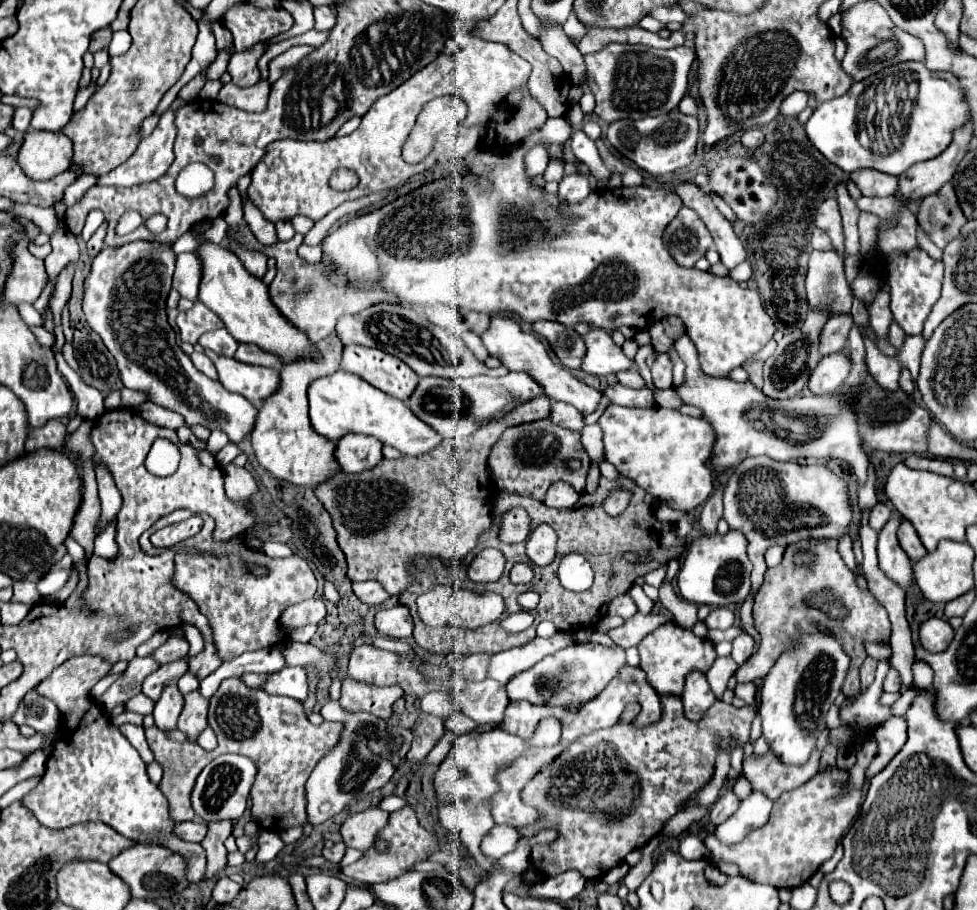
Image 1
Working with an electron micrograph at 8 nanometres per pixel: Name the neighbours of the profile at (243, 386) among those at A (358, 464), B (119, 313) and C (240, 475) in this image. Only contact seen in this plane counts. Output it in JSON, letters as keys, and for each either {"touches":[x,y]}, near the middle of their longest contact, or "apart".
{"A":"apart","B":{"touches":[237,393]},"C":"apart"}

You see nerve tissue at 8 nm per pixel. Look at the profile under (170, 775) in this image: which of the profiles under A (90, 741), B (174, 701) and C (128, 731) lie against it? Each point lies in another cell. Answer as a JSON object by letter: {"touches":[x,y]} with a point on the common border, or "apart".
{"A":{"touches":[167,803]},"B":{"touches":[160,729]},"C":{"touches":[148,745]}}

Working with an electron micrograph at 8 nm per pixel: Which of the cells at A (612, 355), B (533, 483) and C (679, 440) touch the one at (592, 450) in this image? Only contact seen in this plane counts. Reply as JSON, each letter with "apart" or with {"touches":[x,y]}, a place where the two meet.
{"A":"apart","B":{"touches":[583,448]},"C":{"touches":[602,439]}}

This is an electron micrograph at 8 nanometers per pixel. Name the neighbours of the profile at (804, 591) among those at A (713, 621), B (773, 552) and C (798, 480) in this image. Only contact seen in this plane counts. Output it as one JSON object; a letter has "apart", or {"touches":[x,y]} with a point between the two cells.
{"A":"apart","B":{"touches":[780,560]},"C":{"touches":[812,538]}}

